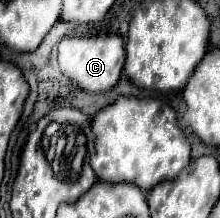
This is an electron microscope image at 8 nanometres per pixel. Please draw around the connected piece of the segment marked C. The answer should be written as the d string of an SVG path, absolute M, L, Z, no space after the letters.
M90 36L90 38L64 38L58 46L58 64L60 70L72 80L76 82L80 88L88 90L88 92L106 92L110 90L118 78L120 78L120 70L124 66L124 40L120 36Z

